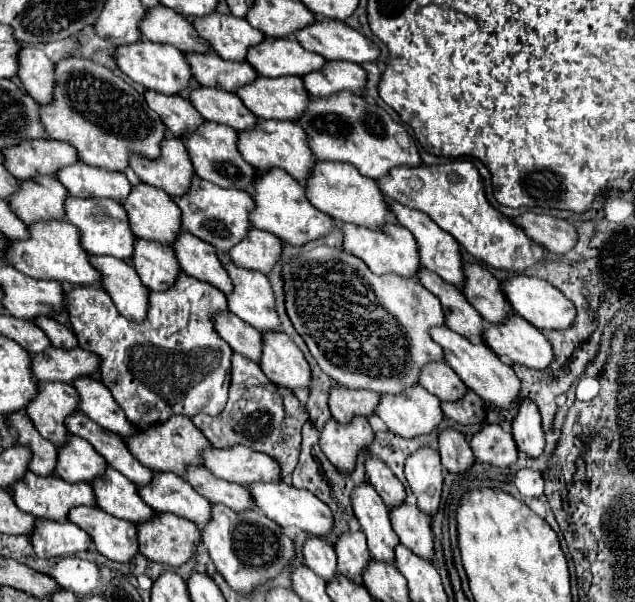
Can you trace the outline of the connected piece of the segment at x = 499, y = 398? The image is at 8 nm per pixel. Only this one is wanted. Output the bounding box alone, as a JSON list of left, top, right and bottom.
[430,326,520,408]

